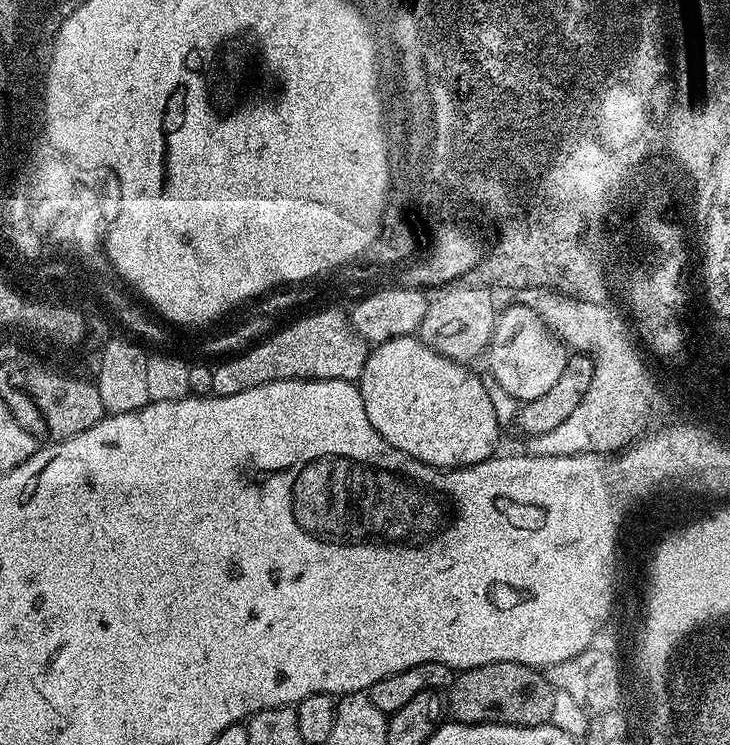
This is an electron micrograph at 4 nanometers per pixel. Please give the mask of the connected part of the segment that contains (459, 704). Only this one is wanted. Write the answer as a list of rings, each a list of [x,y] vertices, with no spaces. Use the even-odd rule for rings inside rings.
[[[490,662],[486,666],[463,669],[453,679],[451,688],[447,689],[446,692],[446,708],[450,713],[451,719],[462,724],[509,724],[510,726],[518,726],[519,728],[533,728],[534,726],[542,726],[549,723],[551,714],[553,713],[555,692],[556,689],[553,688],[552,683],[548,681],[547,675],[543,671],[527,668],[525,664],[519,664],[518,662]]]

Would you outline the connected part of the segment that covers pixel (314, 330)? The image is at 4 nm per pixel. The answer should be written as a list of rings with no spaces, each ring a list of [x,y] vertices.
[[[337,307],[313,313],[311,320],[296,324],[291,331],[278,337],[269,335],[264,341],[253,343],[247,350],[241,351],[241,356],[215,365],[212,368],[213,393],[217,396],[233,396],[254,390],[254,386],[262,386],[272,380],[359,381],[370,345],[352,327],[349,313],[342,311]]]

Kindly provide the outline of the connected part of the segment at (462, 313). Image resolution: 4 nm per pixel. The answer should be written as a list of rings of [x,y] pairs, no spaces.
[[[453,282],[441,287],[428,301],[426,318],[422,318],[418,329],[420,340],[438,354],[467,365],[468,360],[476,360],[485,355],[492,339],[492,330],[496,319],[492,316],[488,295],[475,292],[471,286]]]

